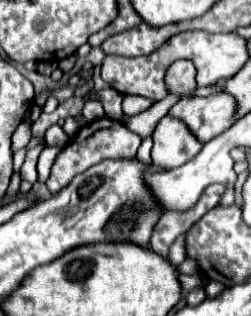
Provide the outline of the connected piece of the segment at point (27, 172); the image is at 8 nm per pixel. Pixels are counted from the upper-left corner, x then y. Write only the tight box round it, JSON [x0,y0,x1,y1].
[20,143,44,183]

